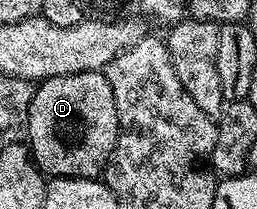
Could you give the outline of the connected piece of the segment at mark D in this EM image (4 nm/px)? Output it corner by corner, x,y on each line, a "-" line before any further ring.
103,71
50,77
33,90
26,143
45,176
100,179
112,159
119,136
118,105
114,105
114,89
110,89
110,81

